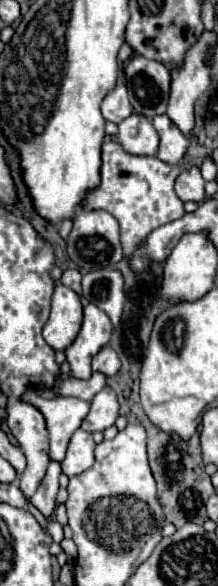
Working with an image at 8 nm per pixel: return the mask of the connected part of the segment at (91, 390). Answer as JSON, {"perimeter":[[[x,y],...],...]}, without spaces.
{"perimeter":[[[67,361],[63,363],[63,381],[59,383],[59,389],[57,389],[59,395],[71,395],[83,401],[91,401],[95,393],[99,393],[103,387],[105,387],[105,375],[93,373],[89,379],[77,379],[77,377],[71,377],[69,363]]]}

